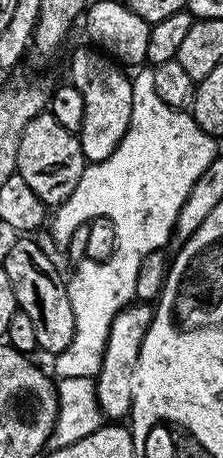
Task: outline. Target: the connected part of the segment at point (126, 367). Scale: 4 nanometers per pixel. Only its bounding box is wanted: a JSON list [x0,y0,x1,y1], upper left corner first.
[94,302,153,422]

